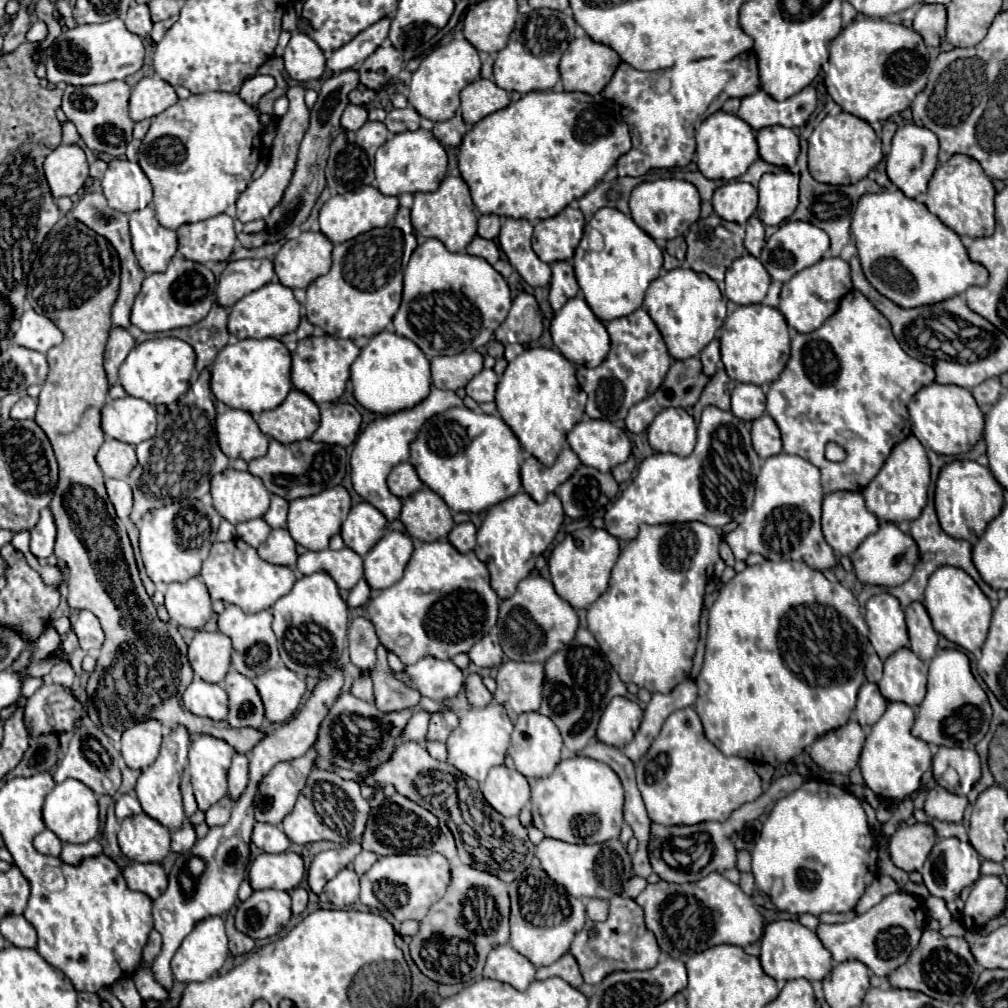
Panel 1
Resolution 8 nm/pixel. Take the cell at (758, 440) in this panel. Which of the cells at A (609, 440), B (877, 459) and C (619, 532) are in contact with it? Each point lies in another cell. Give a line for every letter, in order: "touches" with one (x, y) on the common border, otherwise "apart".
A: apart
B: touches (778, 428)
C: touches (752, 444)

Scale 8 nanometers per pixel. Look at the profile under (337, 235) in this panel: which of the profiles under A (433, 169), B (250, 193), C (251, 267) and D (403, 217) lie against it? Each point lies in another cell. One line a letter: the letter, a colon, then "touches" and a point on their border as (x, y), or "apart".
A: touches (384, 193)
B: apart
C: apart
D: touches (395, 214)

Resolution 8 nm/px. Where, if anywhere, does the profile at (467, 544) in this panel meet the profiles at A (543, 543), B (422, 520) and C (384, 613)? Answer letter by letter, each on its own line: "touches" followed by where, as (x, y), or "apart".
A: touches (476, 539)
B: touches (449, 532)
C: touches (456, 549)

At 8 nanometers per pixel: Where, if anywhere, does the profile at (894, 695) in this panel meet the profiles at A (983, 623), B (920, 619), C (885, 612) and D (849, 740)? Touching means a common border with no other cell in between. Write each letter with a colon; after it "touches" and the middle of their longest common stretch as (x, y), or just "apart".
A: apart
B: touches (917, 655)
C: touches (895, 652)
D: apart

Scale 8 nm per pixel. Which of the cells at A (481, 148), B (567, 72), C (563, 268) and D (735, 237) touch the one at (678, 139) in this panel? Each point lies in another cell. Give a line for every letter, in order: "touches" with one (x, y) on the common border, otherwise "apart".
A: touches (624, 122)
B: touches (611, 79)
C: apart
D: apart

